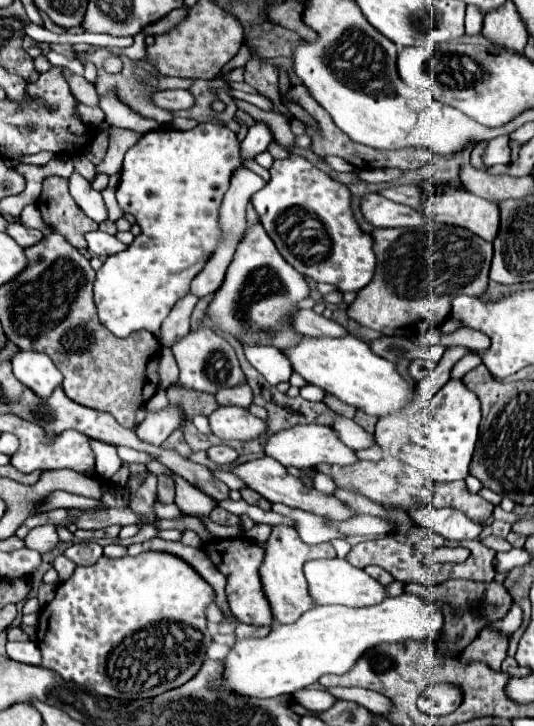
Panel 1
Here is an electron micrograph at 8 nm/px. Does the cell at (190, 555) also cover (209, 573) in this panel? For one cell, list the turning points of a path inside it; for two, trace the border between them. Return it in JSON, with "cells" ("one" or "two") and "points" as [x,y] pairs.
{"cells":"one","points":[[199,566]]}

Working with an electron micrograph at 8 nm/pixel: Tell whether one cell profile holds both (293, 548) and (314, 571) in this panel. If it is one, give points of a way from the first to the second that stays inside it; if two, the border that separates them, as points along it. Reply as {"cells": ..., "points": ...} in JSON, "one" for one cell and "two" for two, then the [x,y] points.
{"cells":"two","points":[[316,605],[307,590],[304,565],[311,560],[336,557]]}

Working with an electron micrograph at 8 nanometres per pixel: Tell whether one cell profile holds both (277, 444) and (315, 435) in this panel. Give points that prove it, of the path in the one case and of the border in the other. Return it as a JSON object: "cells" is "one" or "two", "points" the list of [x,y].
{"cells":"one","points":[[296,445]]}

